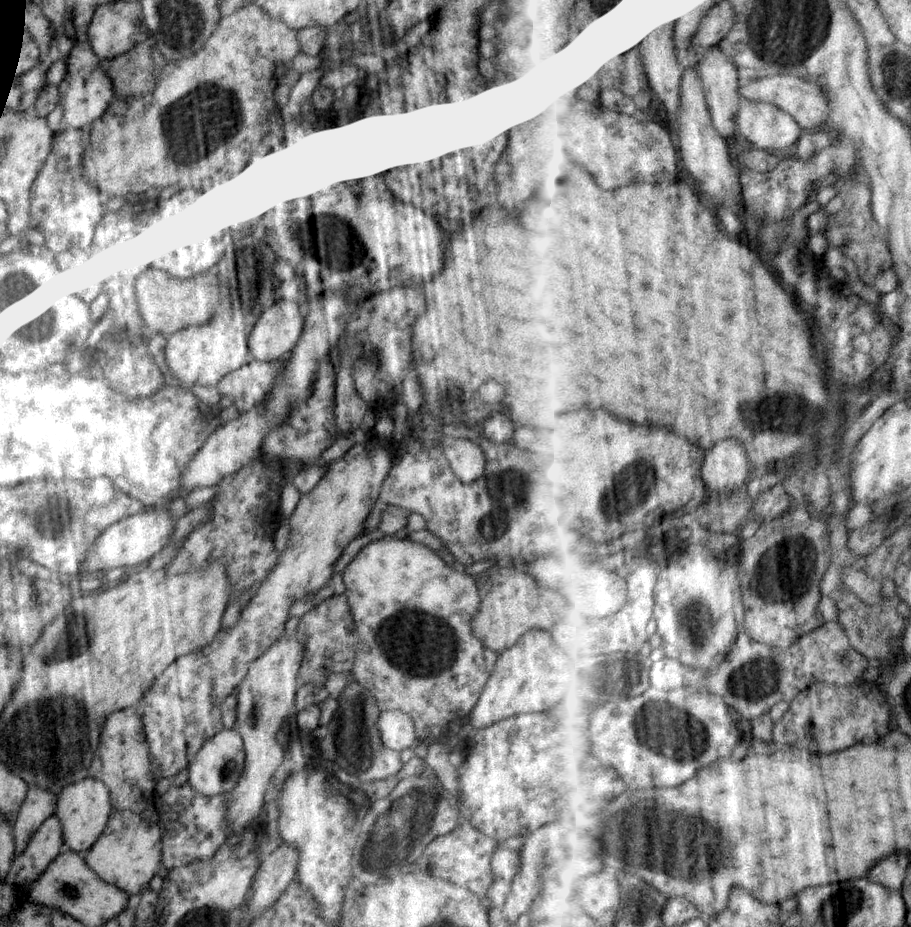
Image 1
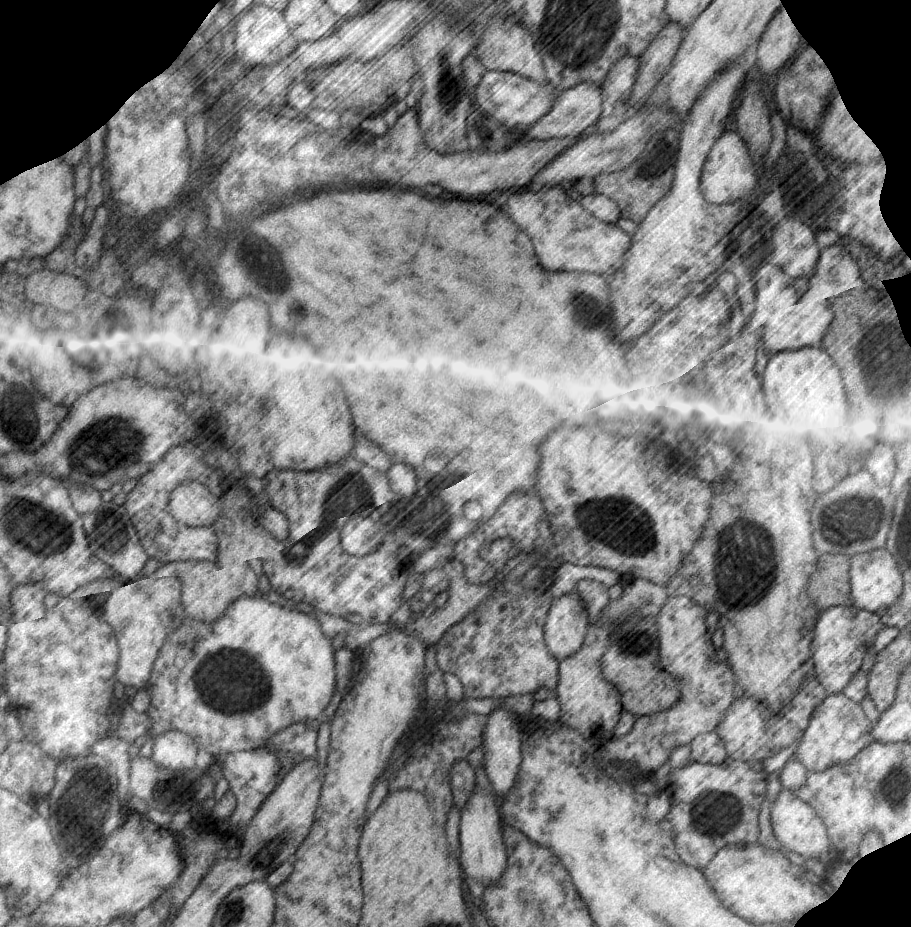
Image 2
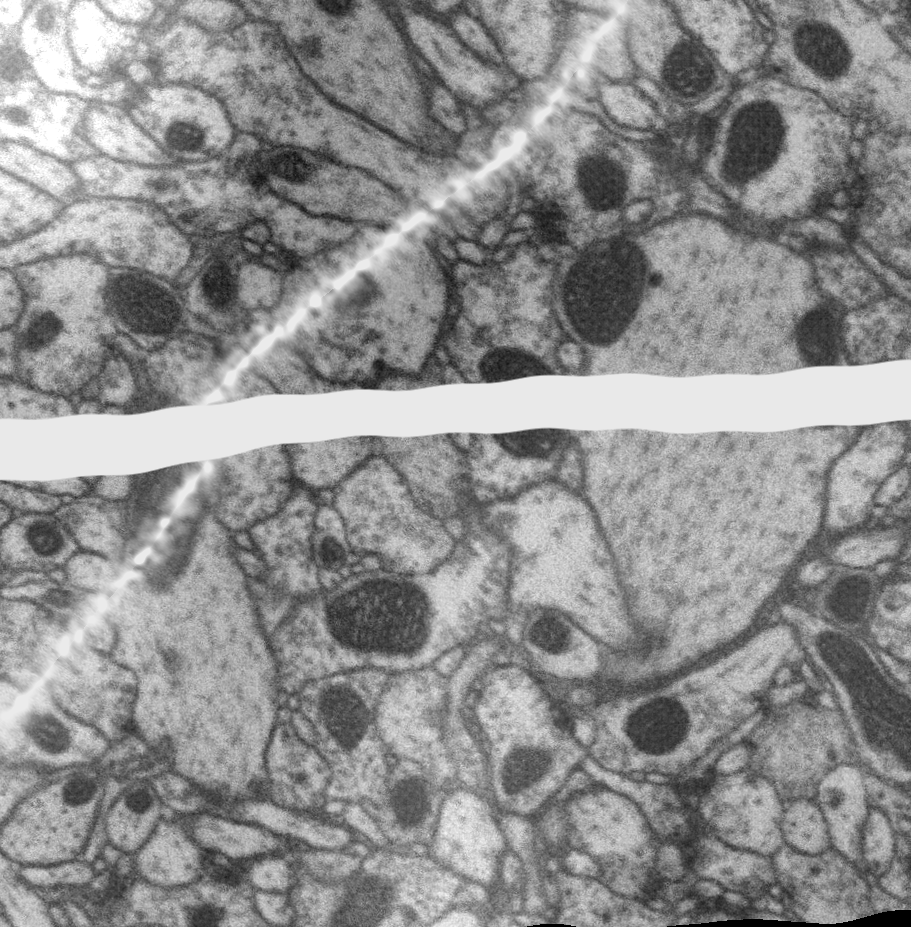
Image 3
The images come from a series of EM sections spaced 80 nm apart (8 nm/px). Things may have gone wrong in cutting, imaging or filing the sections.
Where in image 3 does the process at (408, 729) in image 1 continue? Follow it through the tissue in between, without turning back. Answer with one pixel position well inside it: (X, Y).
(257, 285)

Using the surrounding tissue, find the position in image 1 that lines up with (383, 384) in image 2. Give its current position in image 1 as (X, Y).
(580, 369)

